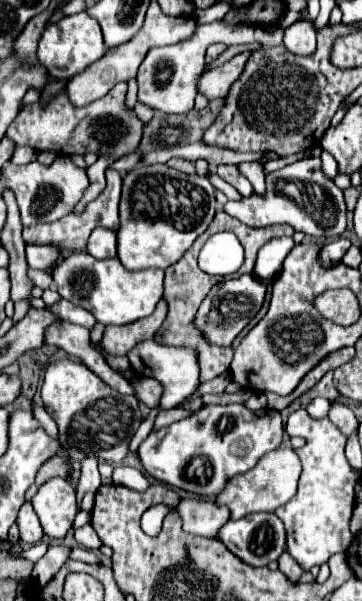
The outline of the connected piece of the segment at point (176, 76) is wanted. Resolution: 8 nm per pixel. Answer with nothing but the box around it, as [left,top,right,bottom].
[138,21,284,115]

